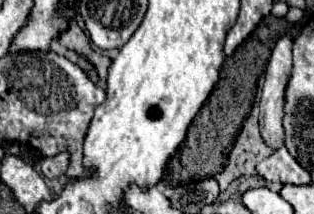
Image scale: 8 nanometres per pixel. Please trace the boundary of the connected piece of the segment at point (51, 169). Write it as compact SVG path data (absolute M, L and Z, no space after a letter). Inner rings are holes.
M59 153L55 157L43 157L41 159L41 171L45 177L59 177L67 171L69 165L69 153Z

